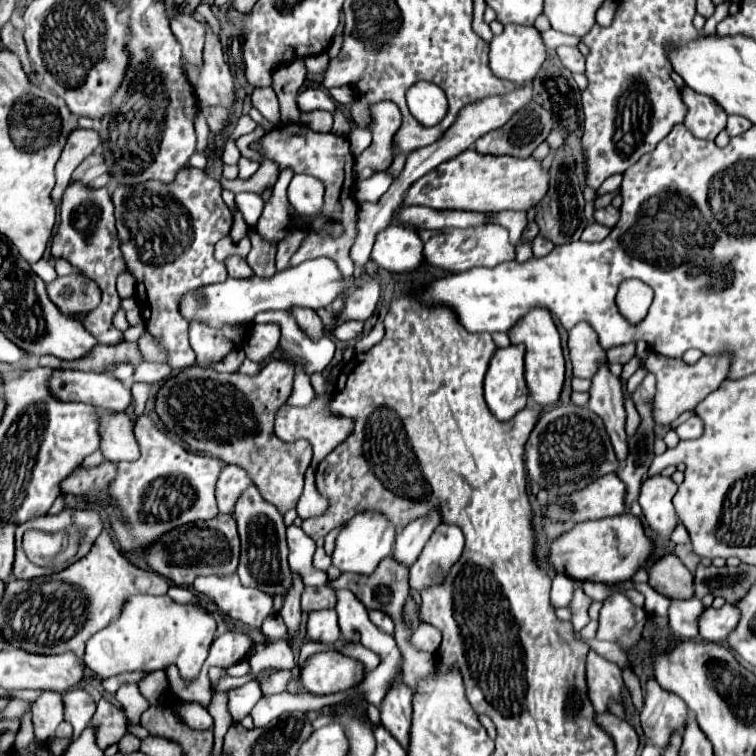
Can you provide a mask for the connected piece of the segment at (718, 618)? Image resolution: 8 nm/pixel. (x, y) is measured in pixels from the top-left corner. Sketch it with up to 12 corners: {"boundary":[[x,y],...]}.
{"boundary":[[734,604],[706,608],[698,620],[700,636],[724,644],[740,614]]}

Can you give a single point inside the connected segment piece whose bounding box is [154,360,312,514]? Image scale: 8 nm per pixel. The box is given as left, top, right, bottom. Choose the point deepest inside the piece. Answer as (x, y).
(230, 416)

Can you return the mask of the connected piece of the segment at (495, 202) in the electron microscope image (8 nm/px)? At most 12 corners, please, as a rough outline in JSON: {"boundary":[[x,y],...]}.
{"boundary":[[466,150],[414,182],[404,206],[530,210],[542,160]]}

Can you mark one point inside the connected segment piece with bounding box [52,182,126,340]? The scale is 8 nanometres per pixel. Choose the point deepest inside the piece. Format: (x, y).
(86, 237)

